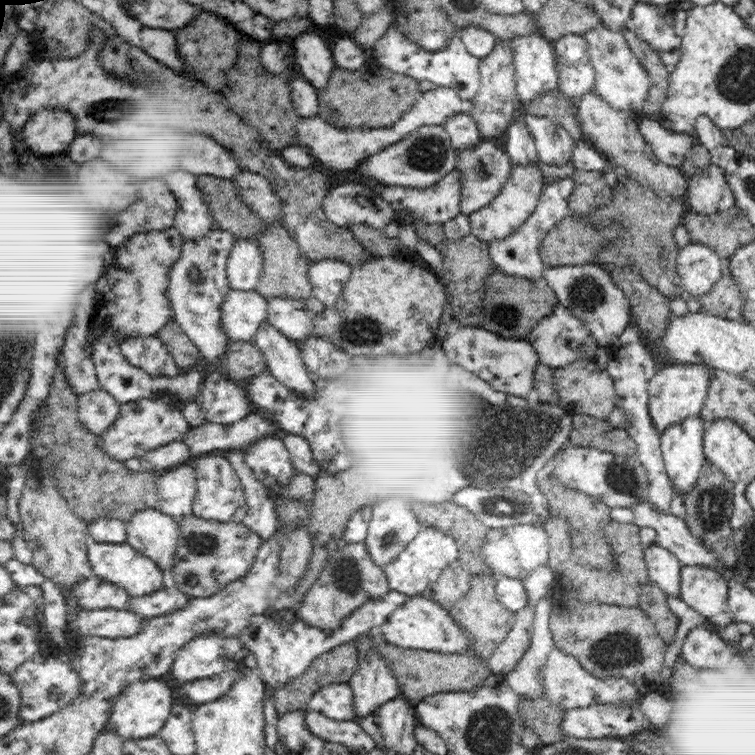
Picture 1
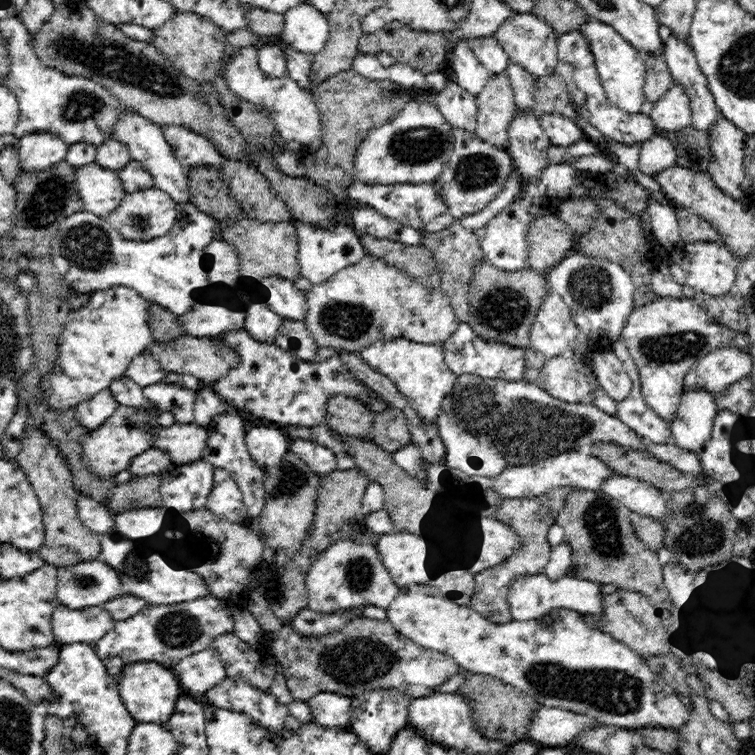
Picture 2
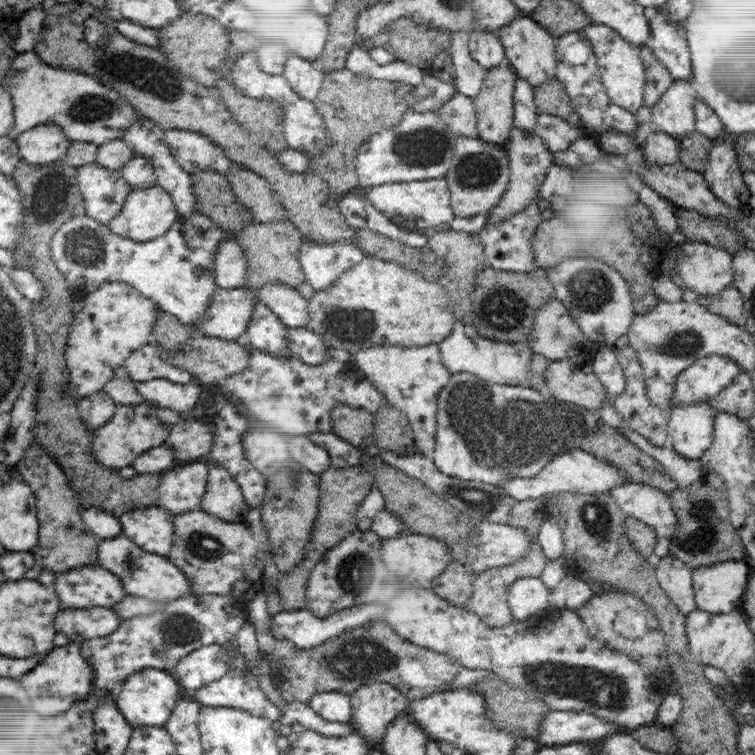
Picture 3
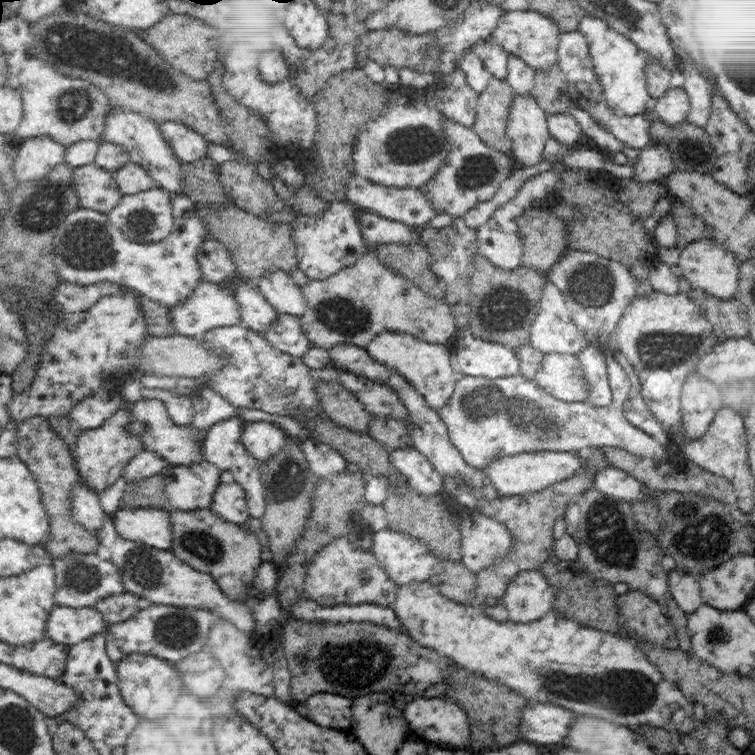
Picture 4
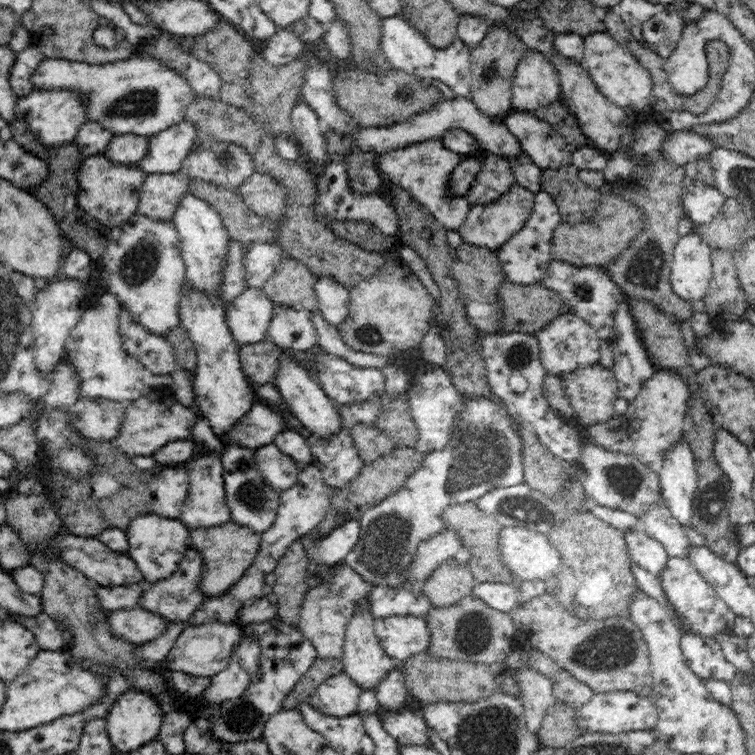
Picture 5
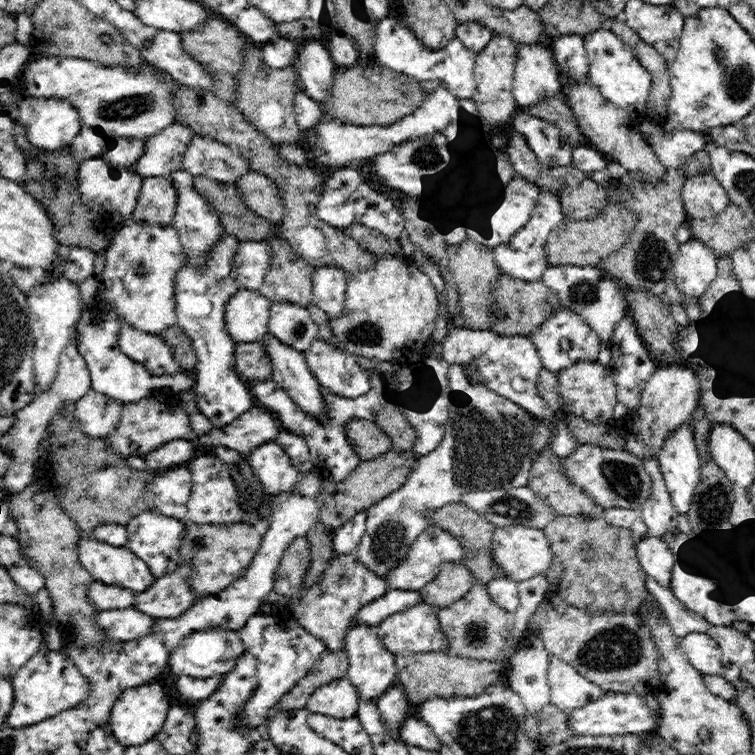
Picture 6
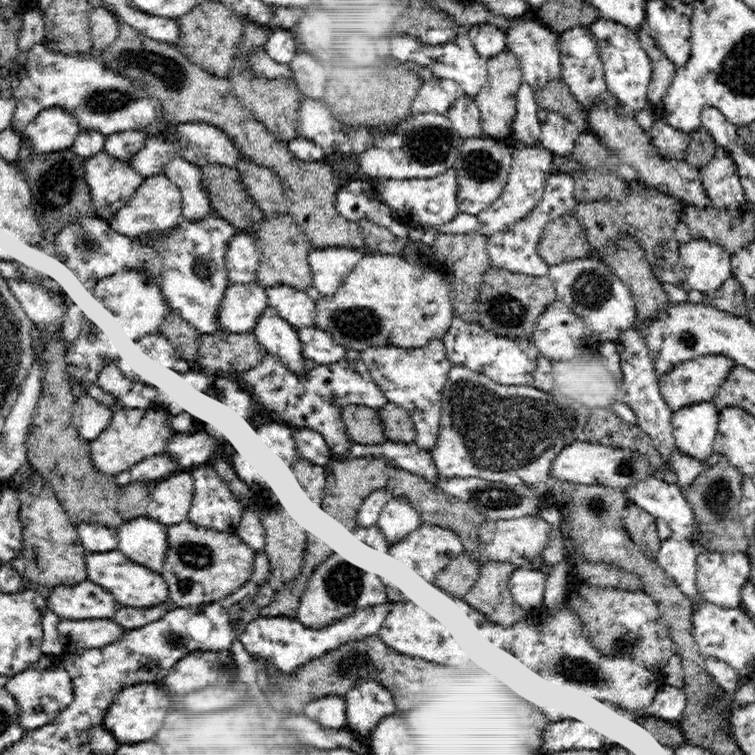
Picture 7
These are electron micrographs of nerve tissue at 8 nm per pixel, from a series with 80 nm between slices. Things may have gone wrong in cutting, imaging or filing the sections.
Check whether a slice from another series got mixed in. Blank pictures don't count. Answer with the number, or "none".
none

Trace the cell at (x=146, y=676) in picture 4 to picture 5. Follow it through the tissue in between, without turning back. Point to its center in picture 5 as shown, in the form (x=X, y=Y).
(x=136, y=719)

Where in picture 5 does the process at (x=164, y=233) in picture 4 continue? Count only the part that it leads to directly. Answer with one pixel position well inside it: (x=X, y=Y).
(x=161, y=195)

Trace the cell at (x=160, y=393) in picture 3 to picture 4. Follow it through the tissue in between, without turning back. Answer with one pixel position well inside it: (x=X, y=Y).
(x=181, y=409)

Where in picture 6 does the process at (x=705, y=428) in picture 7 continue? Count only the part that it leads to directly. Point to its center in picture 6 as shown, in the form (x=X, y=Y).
(x=679, y=462)

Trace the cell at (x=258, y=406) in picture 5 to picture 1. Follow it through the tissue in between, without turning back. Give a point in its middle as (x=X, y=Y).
(x=202, y=441)

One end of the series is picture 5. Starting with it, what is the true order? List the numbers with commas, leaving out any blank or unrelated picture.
5, 6, 1, 7, 3, 2, 4

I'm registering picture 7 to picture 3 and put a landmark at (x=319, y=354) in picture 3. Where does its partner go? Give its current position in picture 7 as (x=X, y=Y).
(x=323, y=349)

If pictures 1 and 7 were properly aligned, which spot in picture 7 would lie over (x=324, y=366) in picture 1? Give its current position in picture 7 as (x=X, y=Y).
(x=328, y=360)

